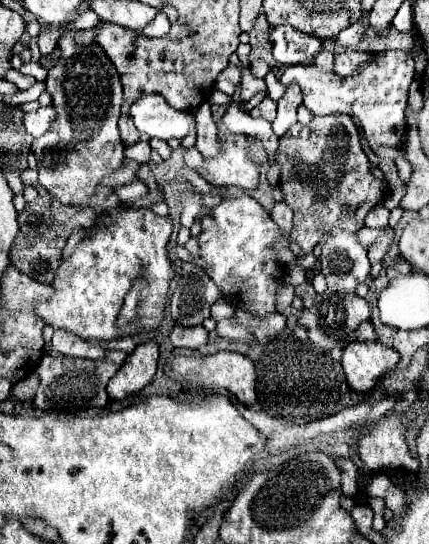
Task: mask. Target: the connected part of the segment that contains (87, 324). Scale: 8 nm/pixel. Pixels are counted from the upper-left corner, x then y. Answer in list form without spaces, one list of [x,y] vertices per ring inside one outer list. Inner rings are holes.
[[[114,207],[98,213],[94,229],[88,239],[76,245],[76,251],[68,257],[62,257],[60,267],[54,273],[54,295],[42,301],[36,307],[38,317],[46,321],[52,329],[62,329],[68,333],[78,335],[86,341],[112,341],[126,335],[136,335],[140,331],[156,329],[164,319],[164,305],[170,293],[170,281],[176,275],[176,269],[168,257],[168,239],[172,235],[172,221],[170,217],[158,217],[150,209],[136,209],[136,207]],[[142,279],[144,287],[140,293],[138,313],[136,319],[128,323],[128,327],[118,327],[118,313],[122,309],[126,293],[132,289],[134,281]]]

